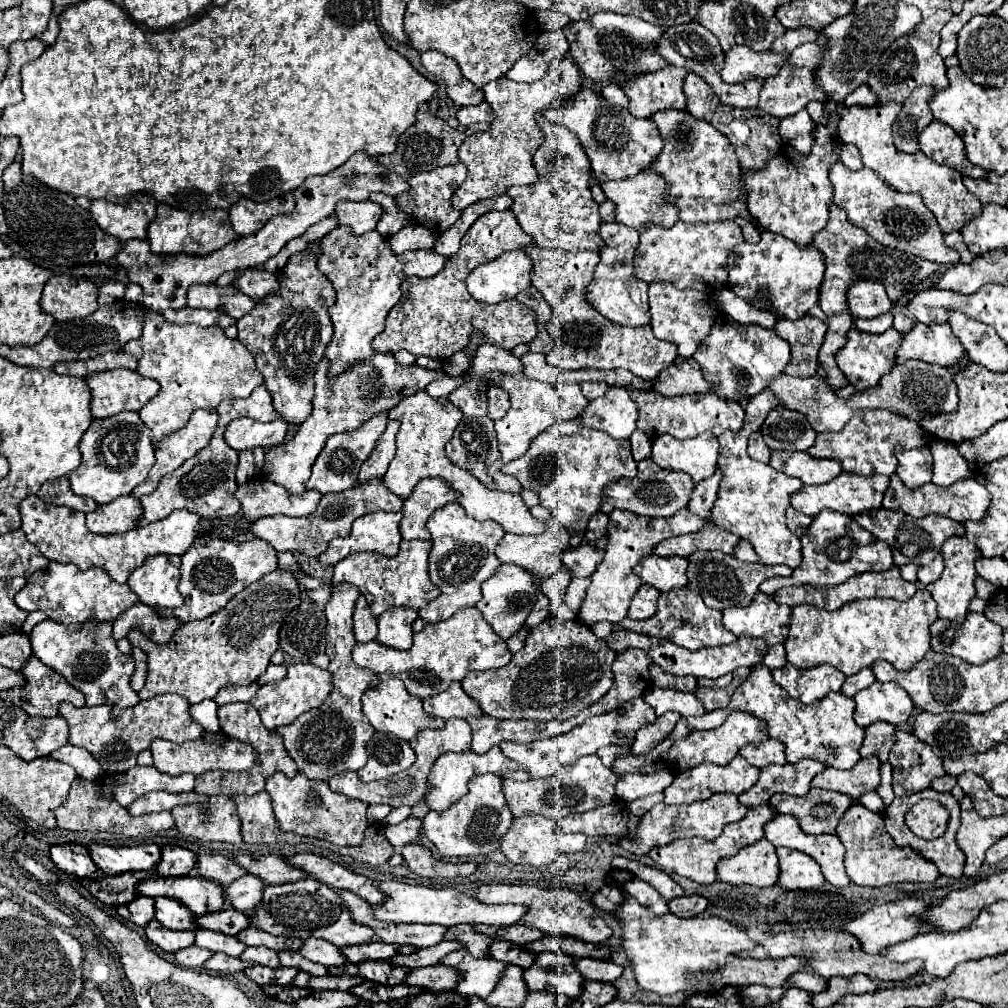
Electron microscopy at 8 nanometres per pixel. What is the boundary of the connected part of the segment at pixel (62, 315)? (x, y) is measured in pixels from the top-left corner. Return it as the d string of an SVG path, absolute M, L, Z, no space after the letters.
M53 276L43 290L41 310L55 320L71 320L93 314L97 304L97 284L89 278Z

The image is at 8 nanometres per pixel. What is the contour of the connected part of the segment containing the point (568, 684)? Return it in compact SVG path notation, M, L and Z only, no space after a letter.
M549 616L529 630L525 646L513 654L511 662L505 668L469 672L463 678L461 686L473 700L479 702L485 714L499 720L569 720L597 702L611 688L611 660L609 656L605 660L605 654L613 654L615 660L615 652L607 646L607 642L601 642L587 624L581 624L579 620L559 620L555 616Z

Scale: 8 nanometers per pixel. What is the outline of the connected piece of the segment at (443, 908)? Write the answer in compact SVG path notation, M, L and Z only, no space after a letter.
M395 880L377 882L379 892L383 892L387 898L383 904L371 906L373 916L383 922L421 922L421 924L441 924L441 926L457 926L457 924L487 924L487 926L511 926L521 920L521 914L525 914L525 908L517 904L499 904L499 906L485 906L477 904L471 896L465 896L453 888L427 888L421 884L403 884Z

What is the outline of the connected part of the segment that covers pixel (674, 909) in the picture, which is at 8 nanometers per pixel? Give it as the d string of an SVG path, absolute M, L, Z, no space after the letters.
M681 896L669 900L669 912L677 918L693 918L707 908L707 900L703 896Z

